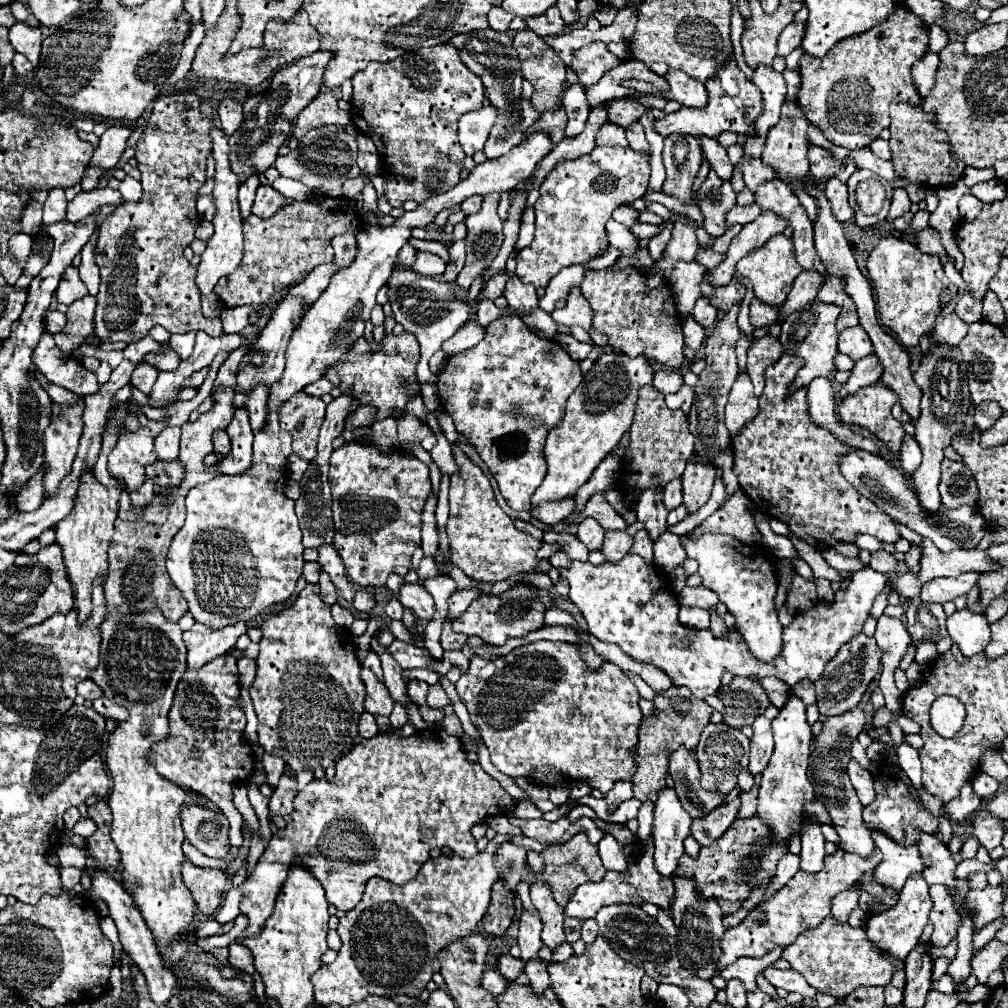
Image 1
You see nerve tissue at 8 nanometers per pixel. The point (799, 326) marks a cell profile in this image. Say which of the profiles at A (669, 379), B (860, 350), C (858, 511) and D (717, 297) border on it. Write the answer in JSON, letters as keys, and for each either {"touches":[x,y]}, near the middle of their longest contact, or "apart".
{"A":"apart","B":{"touches":[837,342]},"C":{"touches":[796,372]},"D":"apart"}

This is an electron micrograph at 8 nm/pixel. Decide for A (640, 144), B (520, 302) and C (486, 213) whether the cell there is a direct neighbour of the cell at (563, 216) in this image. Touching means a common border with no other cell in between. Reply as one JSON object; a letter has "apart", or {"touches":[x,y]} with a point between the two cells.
{"A":{"touches":[638,151]},"B":{"touches":[524,282]},"C":"apart"}

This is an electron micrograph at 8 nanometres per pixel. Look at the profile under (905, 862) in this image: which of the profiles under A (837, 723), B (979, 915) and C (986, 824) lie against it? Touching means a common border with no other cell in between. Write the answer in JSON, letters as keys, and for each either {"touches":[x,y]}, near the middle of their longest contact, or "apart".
{"A":{"touches":[872,839]},"B":"apart","C":"apart"}

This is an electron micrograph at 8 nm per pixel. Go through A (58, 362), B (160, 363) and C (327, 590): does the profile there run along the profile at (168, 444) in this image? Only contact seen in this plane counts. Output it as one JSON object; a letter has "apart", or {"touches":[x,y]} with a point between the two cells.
{"A":"apart","B":"apart","C":"apart"}

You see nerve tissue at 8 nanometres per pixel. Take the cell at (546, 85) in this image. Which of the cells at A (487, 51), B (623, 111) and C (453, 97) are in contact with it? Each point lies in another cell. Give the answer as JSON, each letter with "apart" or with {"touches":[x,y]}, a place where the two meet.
{"A":{"touches":[517,56]},"B":"apart","C":"apart"}

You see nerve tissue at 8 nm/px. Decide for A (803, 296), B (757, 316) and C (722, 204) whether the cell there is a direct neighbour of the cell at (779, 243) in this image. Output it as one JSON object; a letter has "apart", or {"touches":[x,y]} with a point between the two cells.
{"A":{"touches":[791,287]},"B":{"touches":[765,303]},"C":"apart"}

